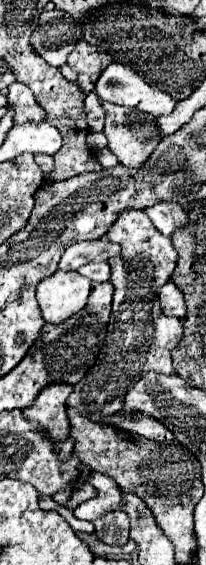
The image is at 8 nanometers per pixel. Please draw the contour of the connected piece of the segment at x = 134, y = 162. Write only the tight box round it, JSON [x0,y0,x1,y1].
[101,102,161,170]

